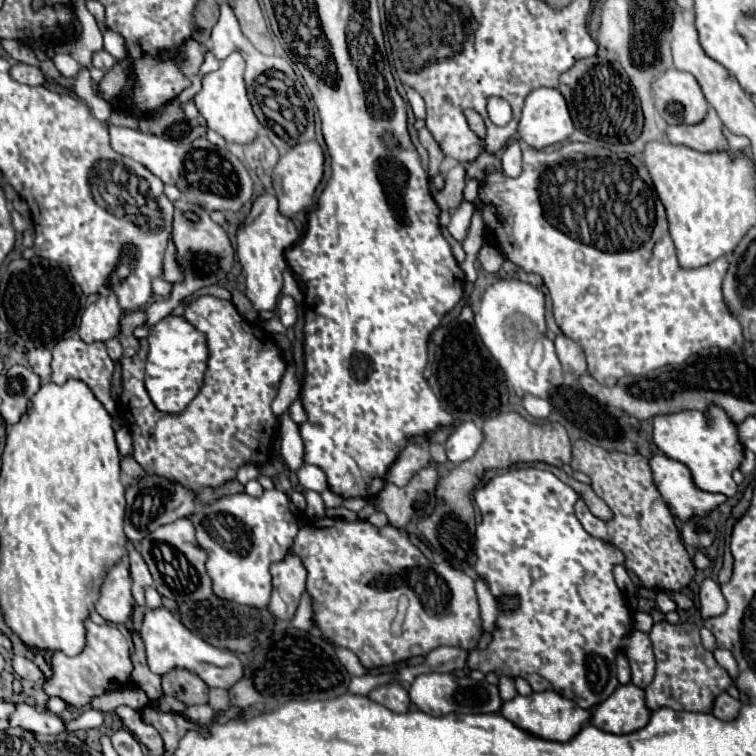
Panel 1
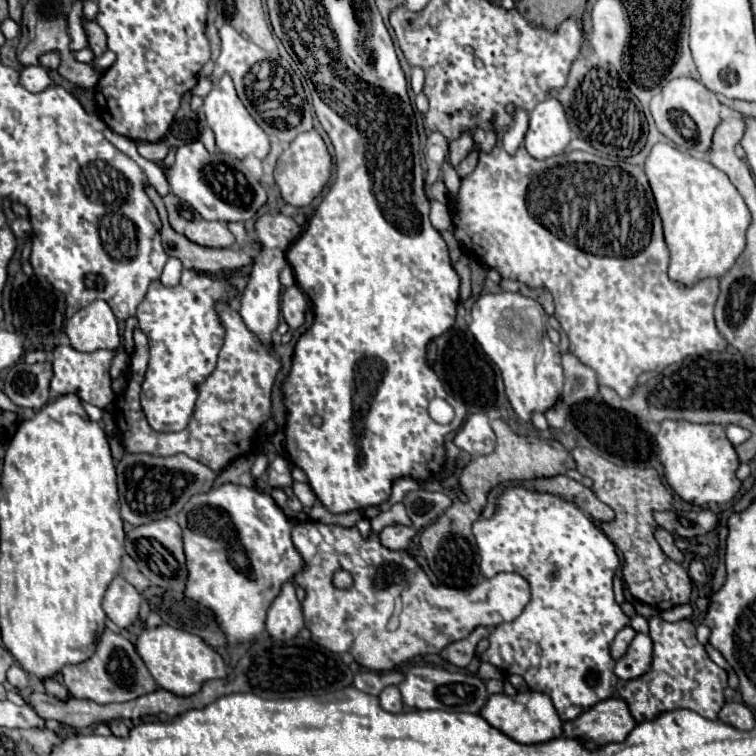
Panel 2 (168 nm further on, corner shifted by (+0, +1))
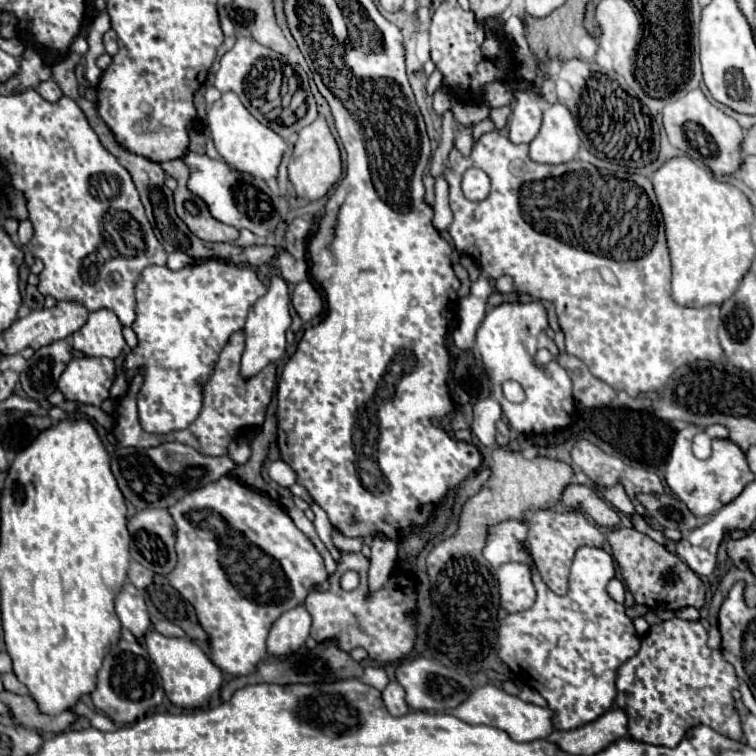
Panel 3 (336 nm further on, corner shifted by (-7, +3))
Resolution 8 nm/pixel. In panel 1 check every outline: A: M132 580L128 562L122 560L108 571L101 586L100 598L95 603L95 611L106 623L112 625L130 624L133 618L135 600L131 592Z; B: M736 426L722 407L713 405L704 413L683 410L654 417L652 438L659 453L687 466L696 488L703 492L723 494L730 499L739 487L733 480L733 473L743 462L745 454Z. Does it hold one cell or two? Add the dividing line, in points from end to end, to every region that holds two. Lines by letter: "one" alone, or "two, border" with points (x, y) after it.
A: one
B: one

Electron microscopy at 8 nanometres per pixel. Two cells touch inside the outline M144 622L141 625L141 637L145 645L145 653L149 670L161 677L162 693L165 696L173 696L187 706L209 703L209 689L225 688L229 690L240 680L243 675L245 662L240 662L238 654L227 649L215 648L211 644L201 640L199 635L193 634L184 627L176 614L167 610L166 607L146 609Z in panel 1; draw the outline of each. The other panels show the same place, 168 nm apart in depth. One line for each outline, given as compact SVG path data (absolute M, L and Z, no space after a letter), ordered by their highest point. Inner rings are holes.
M166 607L146 609L144 622L141 625L141 637L145 645L145 653L149 670L161 677L175 669L189 670L211 688L225 688L229 690L243 675L245 662L240 662L238 654L227 649L215 648L201 640L199 635L193 634L184 627L176 614Z
M175 669L161 676L162 693L187 706L209 703L209 686L199 676L185 669Z

